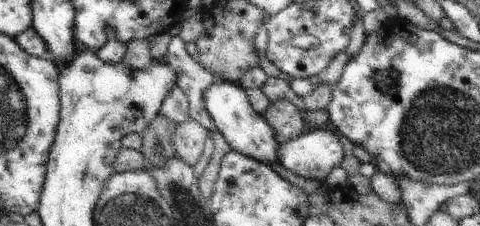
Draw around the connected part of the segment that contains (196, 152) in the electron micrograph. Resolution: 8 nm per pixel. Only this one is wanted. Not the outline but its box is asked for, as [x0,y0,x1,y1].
[172,118,209,168]

